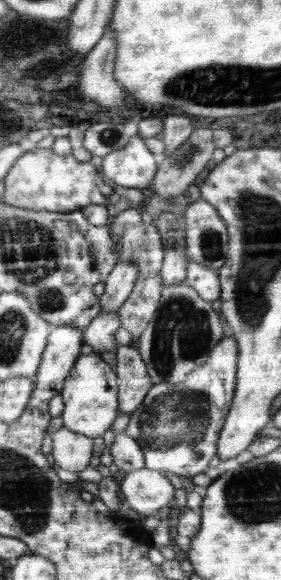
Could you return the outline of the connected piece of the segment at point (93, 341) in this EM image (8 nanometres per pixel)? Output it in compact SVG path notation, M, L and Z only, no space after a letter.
M99 311L91 323L83 329L87 350L95 353L116 352L115 332L121 328L121 317L118 311Z

